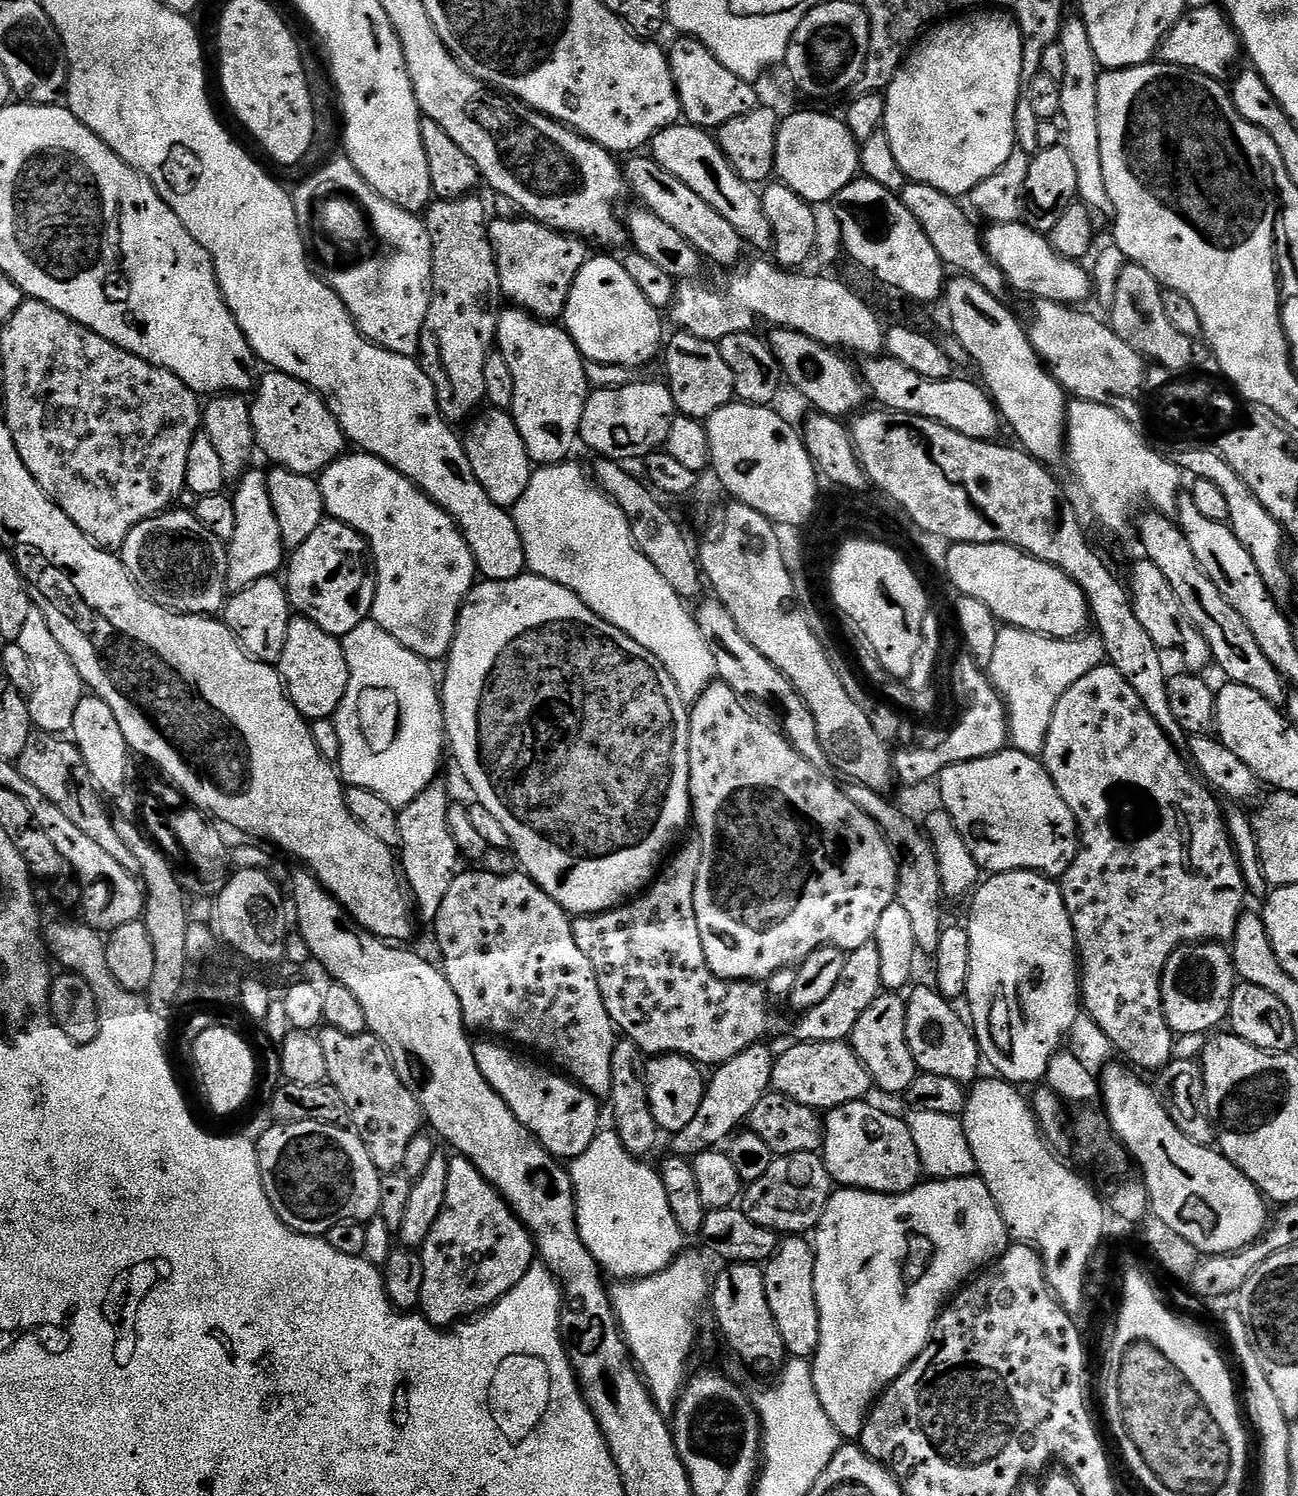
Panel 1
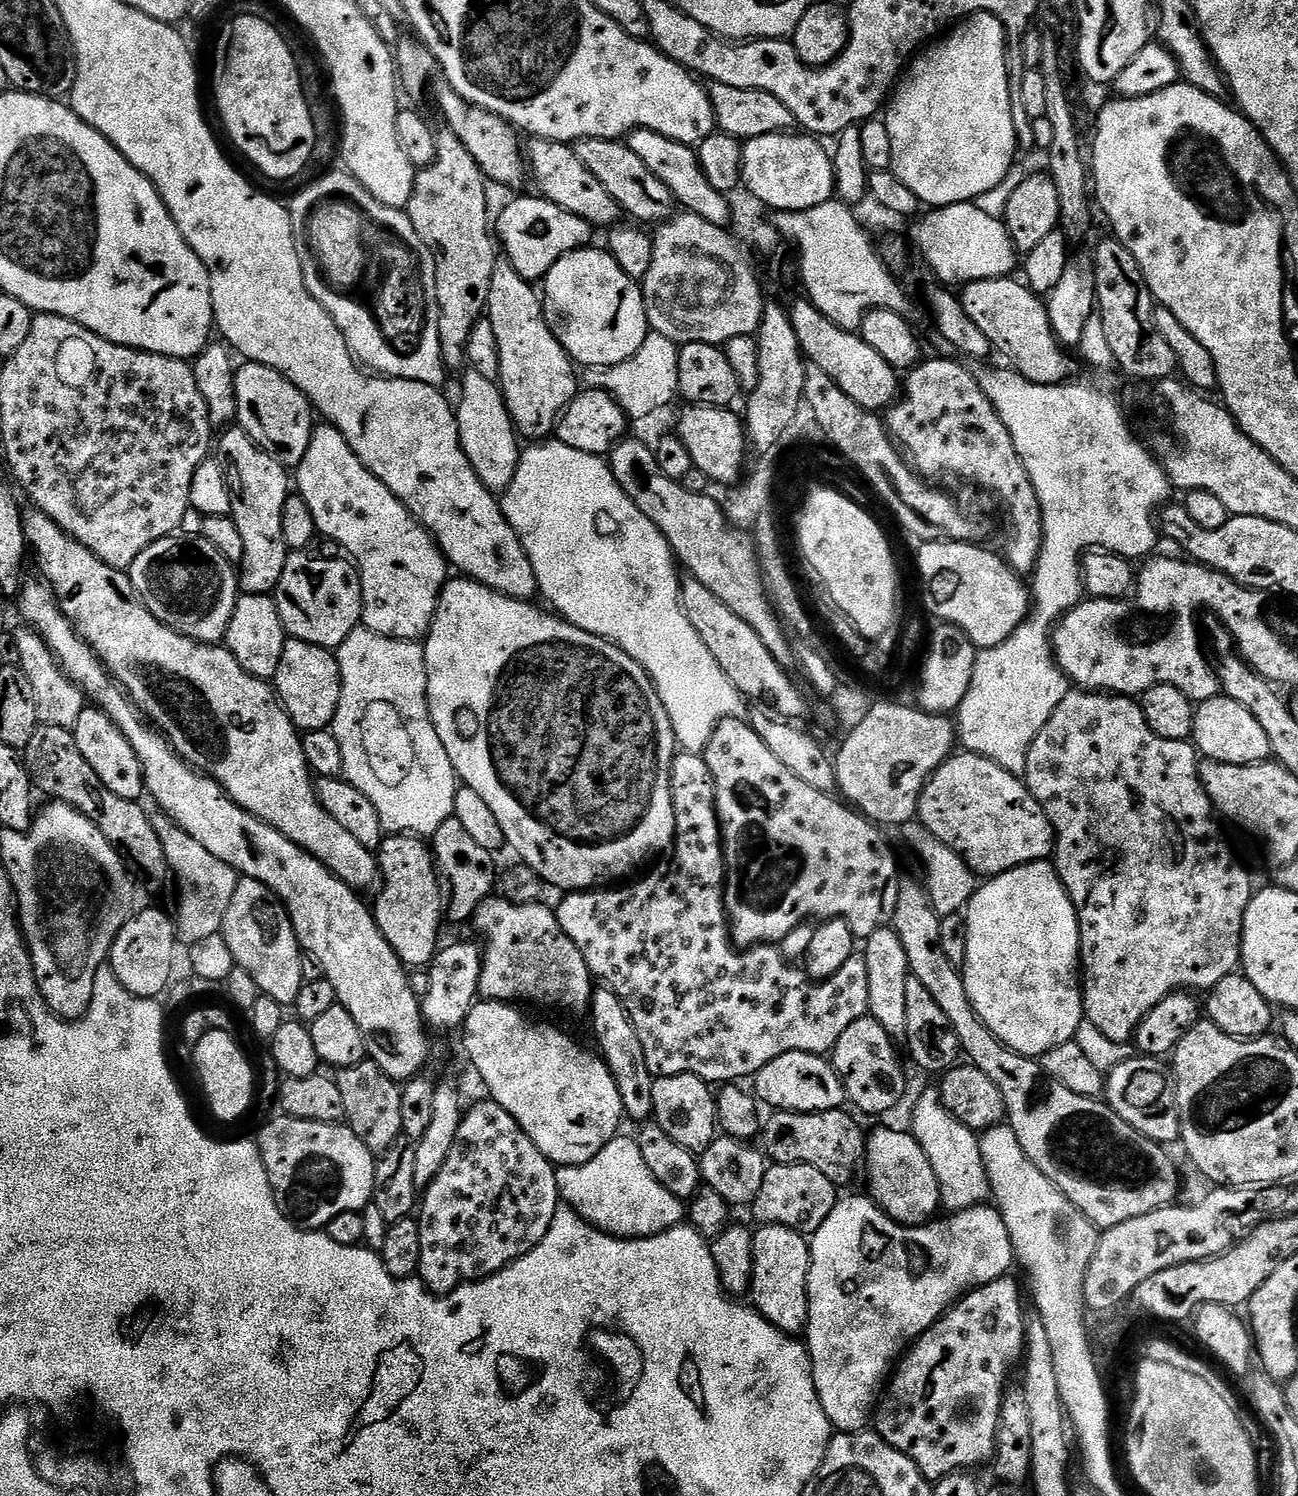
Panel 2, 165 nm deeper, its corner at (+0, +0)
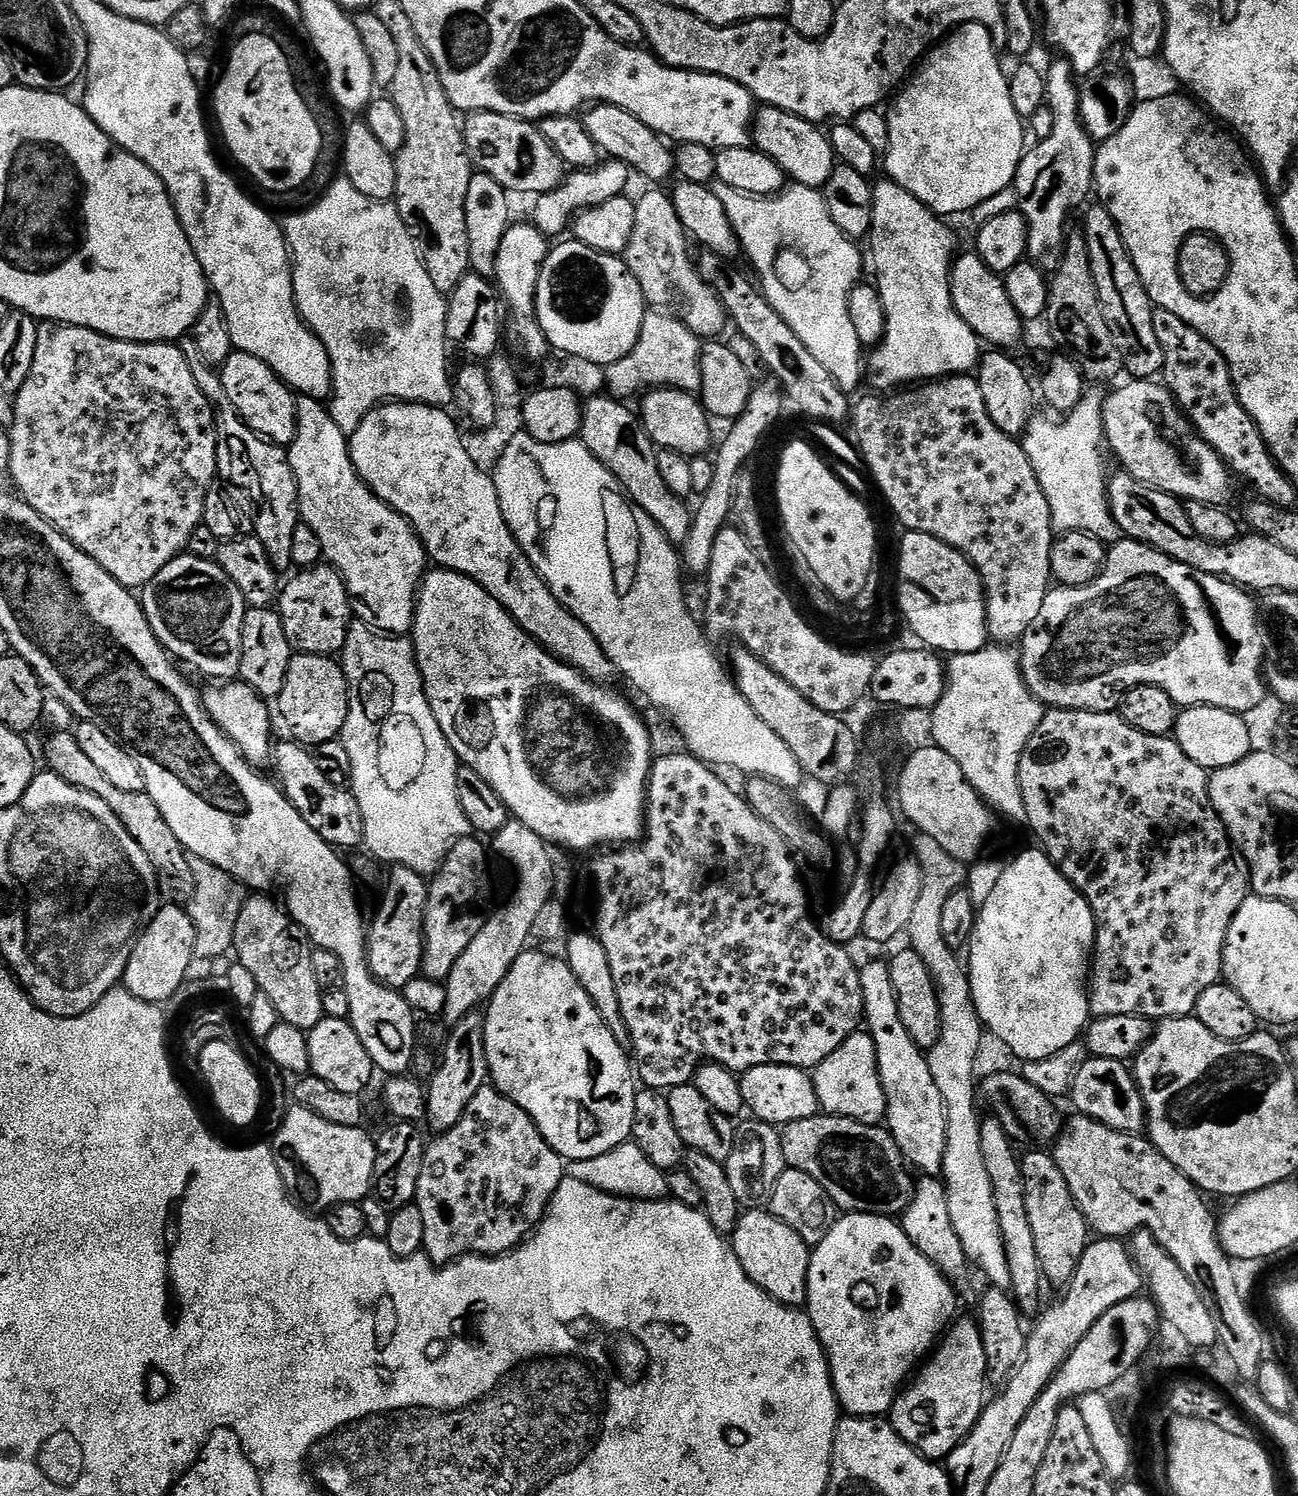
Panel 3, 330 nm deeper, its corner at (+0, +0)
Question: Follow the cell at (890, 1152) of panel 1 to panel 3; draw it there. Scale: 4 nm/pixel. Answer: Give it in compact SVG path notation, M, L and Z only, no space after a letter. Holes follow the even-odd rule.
M923 1177L917 1183L911 1205L903 1213L902 1227L919 1252L936 1265L951 1283L960 1286L968 1274L970 1261L950 1218L947 1188L937 1177Z

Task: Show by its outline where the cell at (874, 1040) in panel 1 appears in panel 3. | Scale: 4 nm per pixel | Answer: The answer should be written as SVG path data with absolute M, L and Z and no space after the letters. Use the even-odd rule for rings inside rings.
M857 1030L849 1034L846 1042L830 1054L811 1073L818 1094L821 1109L829 1116L845 1116L857 1120L860 1124L880 1126L888 1115L886 1094L878 1074L878 1050L874 1038L866 1030Z

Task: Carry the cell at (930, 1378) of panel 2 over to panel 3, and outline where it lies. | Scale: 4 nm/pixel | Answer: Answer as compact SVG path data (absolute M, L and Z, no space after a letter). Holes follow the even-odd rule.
M975 1319L959 1320L947 1329L942 1343L919 1369L920 1377L918 1372L897 1396L890 1413L892 1429L933 1462L943 1461L964 1441L986 1403L984 1384L988 1380L988 1363L980 1330Z

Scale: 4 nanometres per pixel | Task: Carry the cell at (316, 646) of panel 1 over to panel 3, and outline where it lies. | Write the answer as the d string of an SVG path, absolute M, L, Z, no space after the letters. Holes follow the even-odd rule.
M301 652L293 655L286 670L286 682L282 682L282 694L278 698L280 716L297 741L308 746L315 746L327 740L337 739L343 733L346 714L348 713L348 679L344 676L343 667L335 664L332 656L316 656L312 652Z

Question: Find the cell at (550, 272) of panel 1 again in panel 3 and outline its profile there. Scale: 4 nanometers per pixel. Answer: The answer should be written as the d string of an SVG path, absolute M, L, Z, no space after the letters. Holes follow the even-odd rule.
M605 159L591 168L572 170L565 175L553 192L545 192L535 197L536 205L532 208L531 223L546 237L555 238L559 232L569 231L574 217L585 208L593 208L615 196L625 195L624 187L628 184L630 169L621 160Z

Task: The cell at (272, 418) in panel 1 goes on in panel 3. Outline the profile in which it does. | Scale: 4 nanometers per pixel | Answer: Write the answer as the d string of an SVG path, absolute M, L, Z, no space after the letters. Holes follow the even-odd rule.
M235 350L228 355L219 373L222 386L226 386L226 398L230 398L244 424L265 440L281 446L291 445L296 436L296 399L293 389L280 379L279 374L266 366L266 362Z

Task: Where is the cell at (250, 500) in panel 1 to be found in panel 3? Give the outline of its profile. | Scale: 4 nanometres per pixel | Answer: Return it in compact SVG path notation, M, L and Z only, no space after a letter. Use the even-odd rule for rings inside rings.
M185 339L182 347L194 374L194 382L198 382L216 414L216 471L225 481L231 482L237 492L249 492L256 499L254 535L258 542L262 542L262 546L266 546L266 554L274 567L278 570L291 569L293 562L290 550L294 547L294 530L301 523L301 518L296 499L296 479L292 467L288 465L287 451L281 445L265 440L244 424L230 398L226 398L226 386L222 386L219 371L200 357L195 340Z

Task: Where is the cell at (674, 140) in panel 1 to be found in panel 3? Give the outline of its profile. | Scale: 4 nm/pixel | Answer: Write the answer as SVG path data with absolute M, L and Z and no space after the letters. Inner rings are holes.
M597 103L583 113L582 119L601 153L608 152L604 154L613 160L621 160L633 173L641 172L646 179L652 180L648 182L664 182L660 180L673 179L673 149L666 143L665 137L655 132L650 126L646 126L638 118L634 118L634 114L613 104Z

